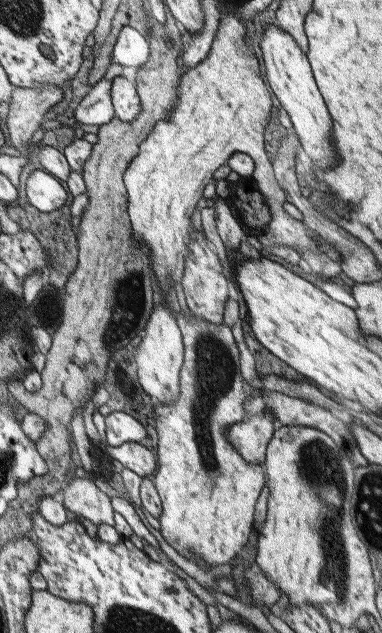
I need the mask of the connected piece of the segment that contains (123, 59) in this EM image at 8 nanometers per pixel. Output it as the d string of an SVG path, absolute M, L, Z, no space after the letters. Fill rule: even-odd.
M127 25L121 29L115 44L114 63L122 67L140 67L150 59L149 42L137 29Z

